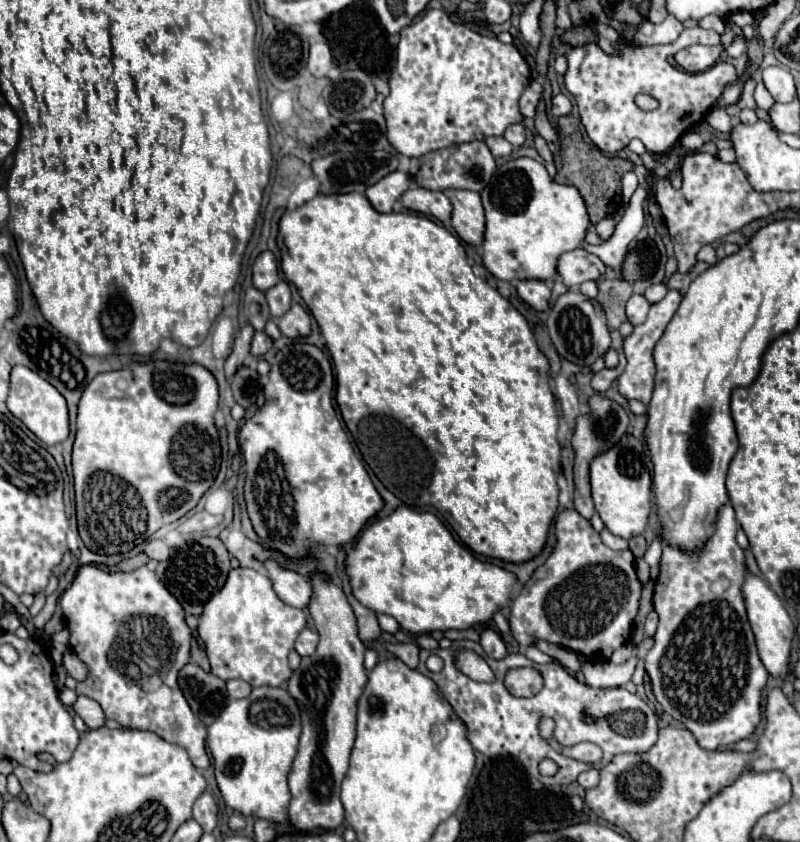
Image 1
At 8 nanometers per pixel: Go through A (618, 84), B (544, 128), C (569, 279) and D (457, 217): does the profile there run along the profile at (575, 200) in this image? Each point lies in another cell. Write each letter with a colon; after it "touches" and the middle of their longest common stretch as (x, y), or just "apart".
A: apart
B: apart
C: touches (560, 255)
D: touches (484, 219)

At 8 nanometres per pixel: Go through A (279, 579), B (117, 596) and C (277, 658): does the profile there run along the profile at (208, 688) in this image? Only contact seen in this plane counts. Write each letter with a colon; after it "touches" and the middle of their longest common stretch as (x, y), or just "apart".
A: apart
B: touches (186, 698)
C: touches (217, 676)

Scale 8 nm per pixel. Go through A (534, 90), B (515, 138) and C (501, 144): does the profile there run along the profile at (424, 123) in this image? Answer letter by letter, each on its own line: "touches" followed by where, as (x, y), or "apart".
A: touches (519, 99)
B: touches (509, 125)
C: touches (493, 135)

